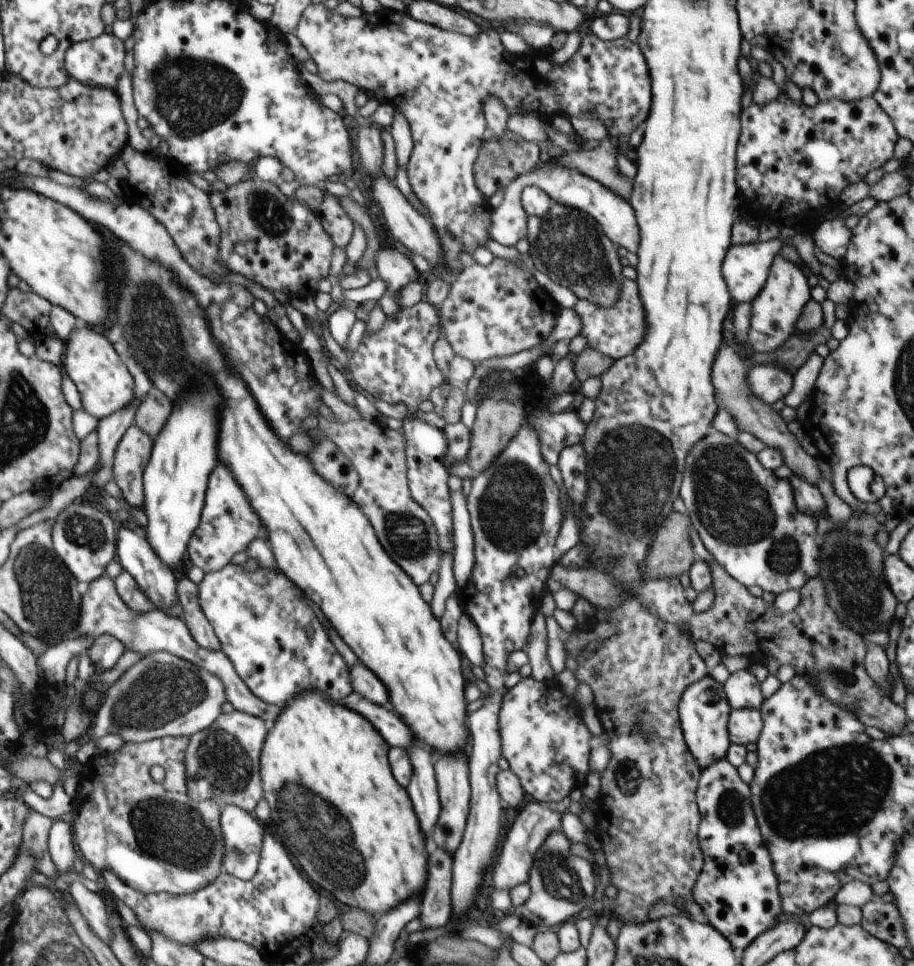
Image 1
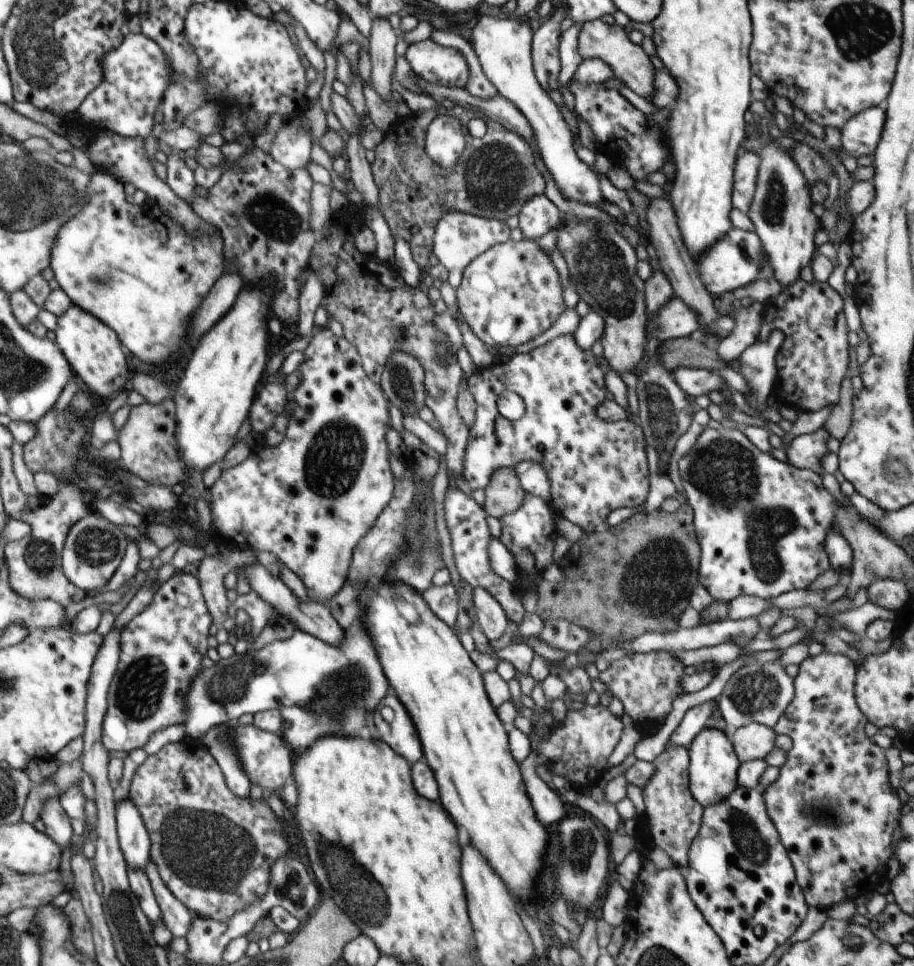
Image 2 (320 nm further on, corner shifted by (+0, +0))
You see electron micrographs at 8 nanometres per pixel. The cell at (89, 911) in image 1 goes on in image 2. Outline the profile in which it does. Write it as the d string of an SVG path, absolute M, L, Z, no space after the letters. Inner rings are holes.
M61 799L44 801L39 818L44 822L48 836L51 836L56 844L67 851L70 842L72 842L72 825L70 825L70 818L61 805Z

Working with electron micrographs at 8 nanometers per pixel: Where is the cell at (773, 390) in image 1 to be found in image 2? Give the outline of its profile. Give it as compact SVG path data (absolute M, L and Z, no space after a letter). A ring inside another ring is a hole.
M677 366L674 370L675 383L690 397L708 395L712 390L722 388L726 381L714 372L704 368Z

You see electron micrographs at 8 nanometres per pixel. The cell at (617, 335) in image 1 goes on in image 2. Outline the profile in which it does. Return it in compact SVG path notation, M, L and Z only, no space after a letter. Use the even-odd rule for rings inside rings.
M674 298L656 313L654 317L648 317L647 334L654 335L660 342L668 339L688 337L692 332L701 328L696 314L680 300Z

